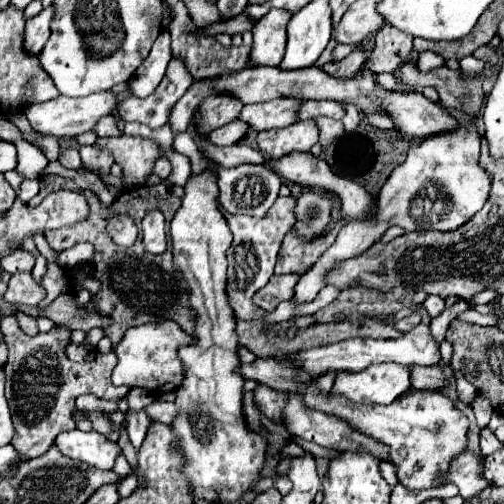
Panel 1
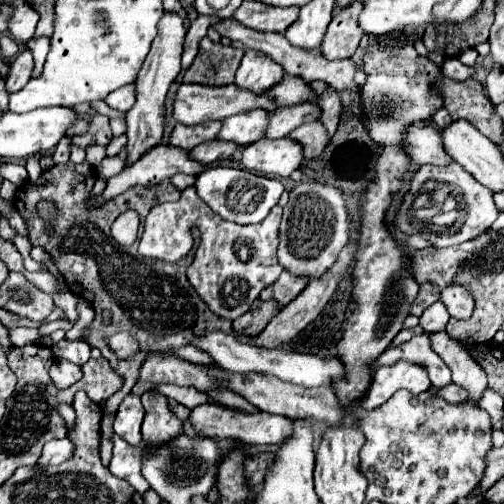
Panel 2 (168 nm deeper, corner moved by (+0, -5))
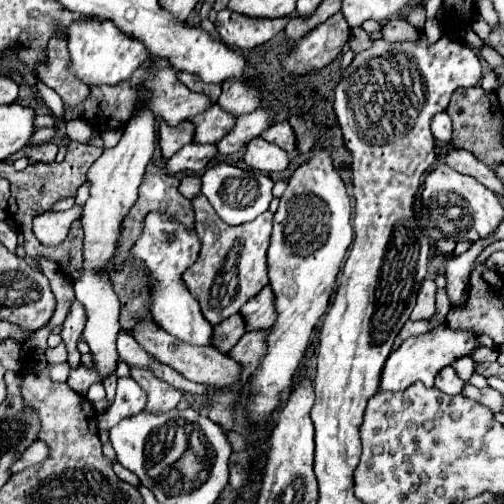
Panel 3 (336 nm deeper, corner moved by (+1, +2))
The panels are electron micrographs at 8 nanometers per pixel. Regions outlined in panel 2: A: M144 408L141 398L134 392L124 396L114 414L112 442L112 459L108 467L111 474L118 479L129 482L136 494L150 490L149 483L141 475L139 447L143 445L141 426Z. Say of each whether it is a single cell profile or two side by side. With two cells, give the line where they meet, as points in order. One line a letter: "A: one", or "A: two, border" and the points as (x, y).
A: two, border (114, 434), (118, 434), (129, 444), (138, 447)

